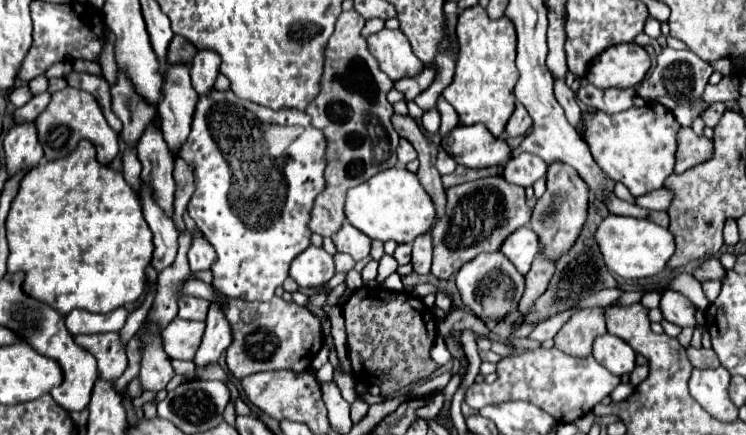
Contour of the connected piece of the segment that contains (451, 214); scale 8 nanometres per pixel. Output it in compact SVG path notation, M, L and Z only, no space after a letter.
M502 176L480 178L452 186L448 194L448 212L440 218L432 230L434 238L434 258L432 274L440 280L456 274L466 262L482 252L496 252L500 244L516 230L528 224L532 210L526 204L524 188L508 184Z

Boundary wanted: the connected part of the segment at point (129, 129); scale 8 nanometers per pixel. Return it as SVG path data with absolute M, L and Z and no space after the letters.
M118 68L118 80L110 88L112 94L112 112L122 120L124 128L120 132L122 140L128 146L136 146L144 128L156 114L156 108L148 104L136 90L124 70Z

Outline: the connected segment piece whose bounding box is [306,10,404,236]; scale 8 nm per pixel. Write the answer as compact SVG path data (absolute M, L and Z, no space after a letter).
M354 10L338 16L334 34L324 50L320 92L306 108L306 112L312 116L312 126L322 130L326 138L326 188L320 192L320 196L316 196L308 222L308 228L320 236L332 236L344 224L344 198L352 186L358 186L374 174L396 166L396 146L400 136L392 128L390 118L394 114L392 104L404 100L404 95L392 88L392 80L388 80L388 76L380 70L378 60L372 56L366 40L360 36L364 22L366 20Z

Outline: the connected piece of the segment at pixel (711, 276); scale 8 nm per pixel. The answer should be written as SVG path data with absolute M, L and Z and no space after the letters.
M706 260L700 268L696 268L694 276L700 280L700 282L706 282L706 280L722 280L722 276L726 274L724 266L720 264L720 260Z

